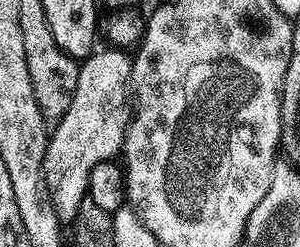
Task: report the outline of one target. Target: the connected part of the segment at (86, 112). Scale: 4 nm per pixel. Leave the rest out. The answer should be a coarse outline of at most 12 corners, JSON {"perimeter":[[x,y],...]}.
{"perimeter":[[131,55],[81,59],[68,112],[46,144],[42,180],[62,224],[88,176],[119,157]]}

